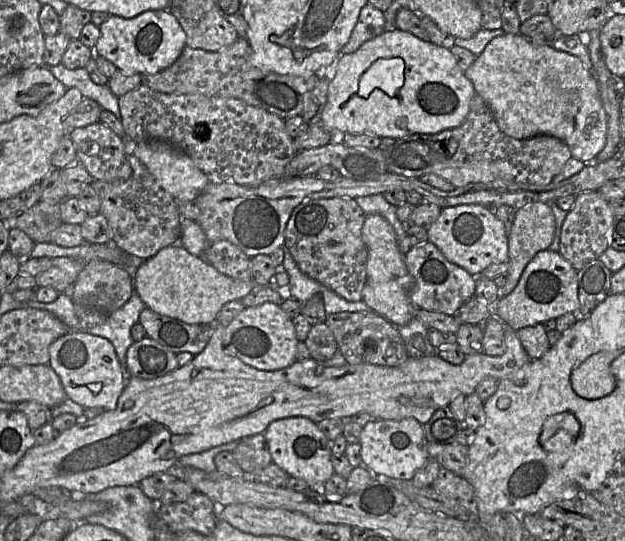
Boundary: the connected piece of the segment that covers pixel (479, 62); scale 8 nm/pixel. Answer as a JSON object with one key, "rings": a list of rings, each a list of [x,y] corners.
{"rings":[[[505,33],[490,41],[464,74],[486,102],[505,135],[517,140],[552,136],[569,147],[573,158],[586,165],[595,165],[593,160],[606,143],[607,114],[601,102],[598,82],[579,58],[549,46],[534,45],[521,34]]]}

